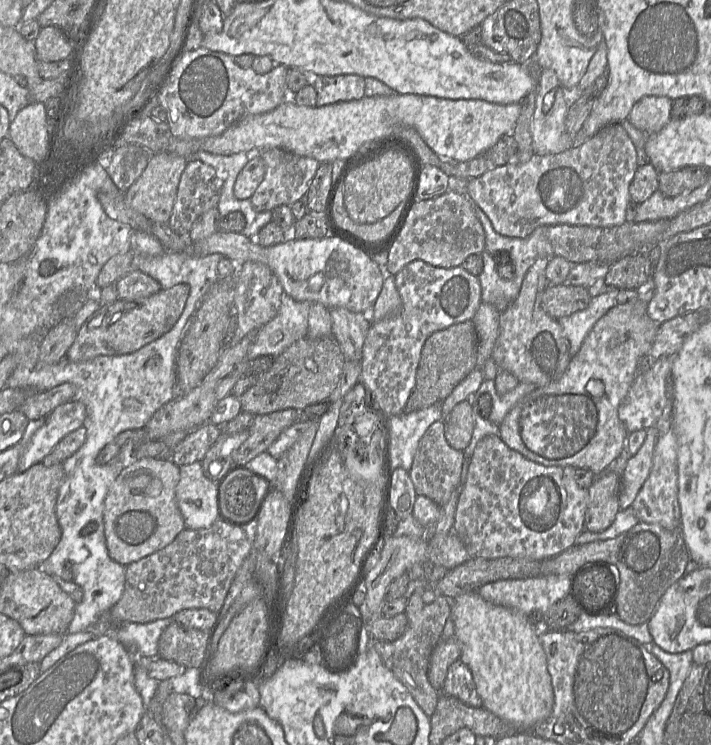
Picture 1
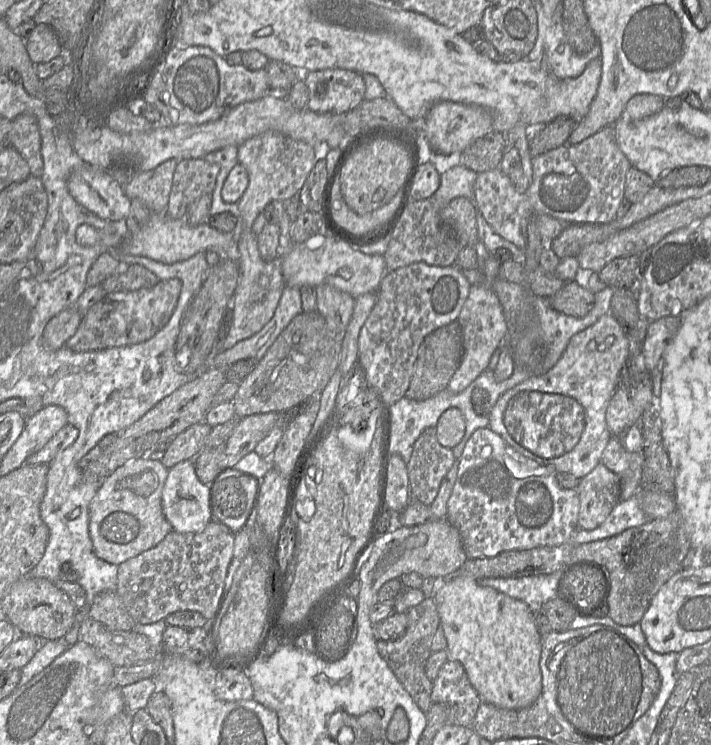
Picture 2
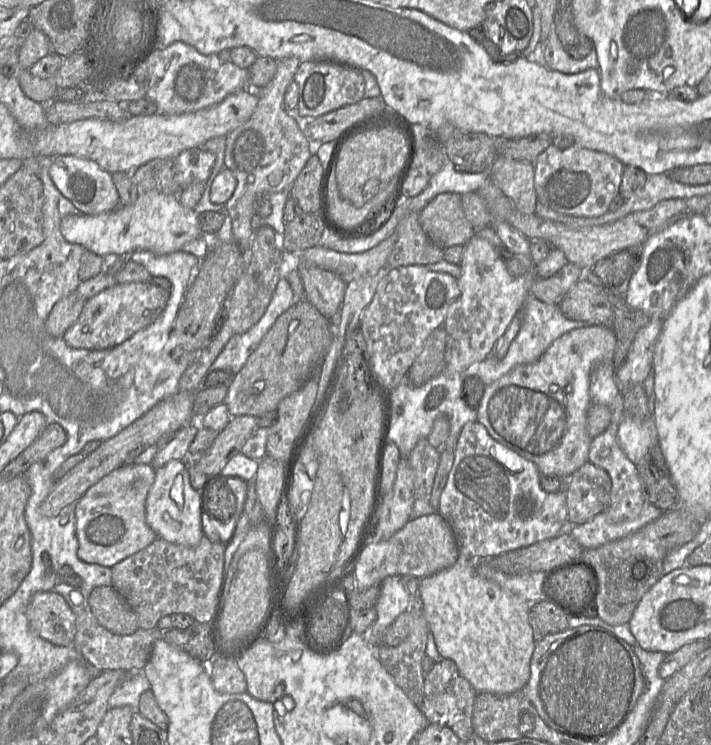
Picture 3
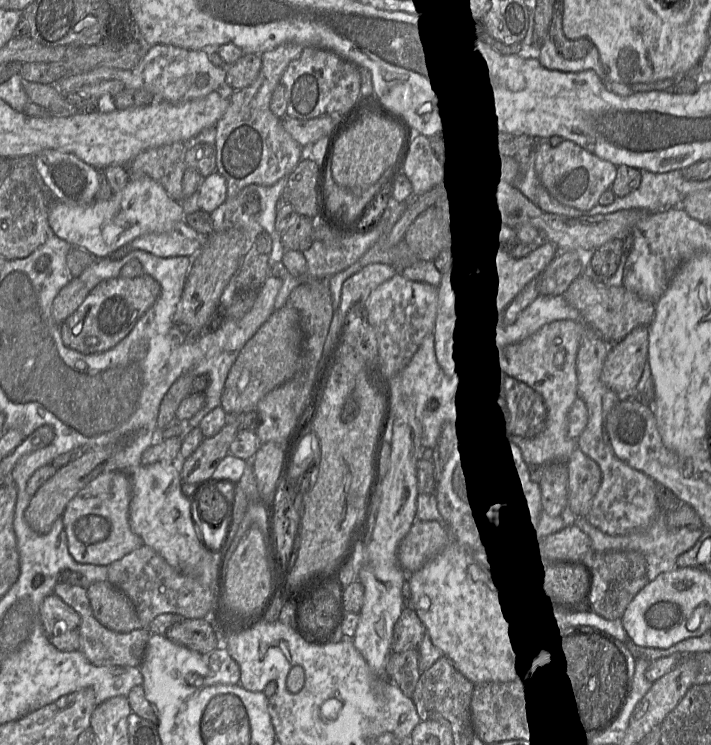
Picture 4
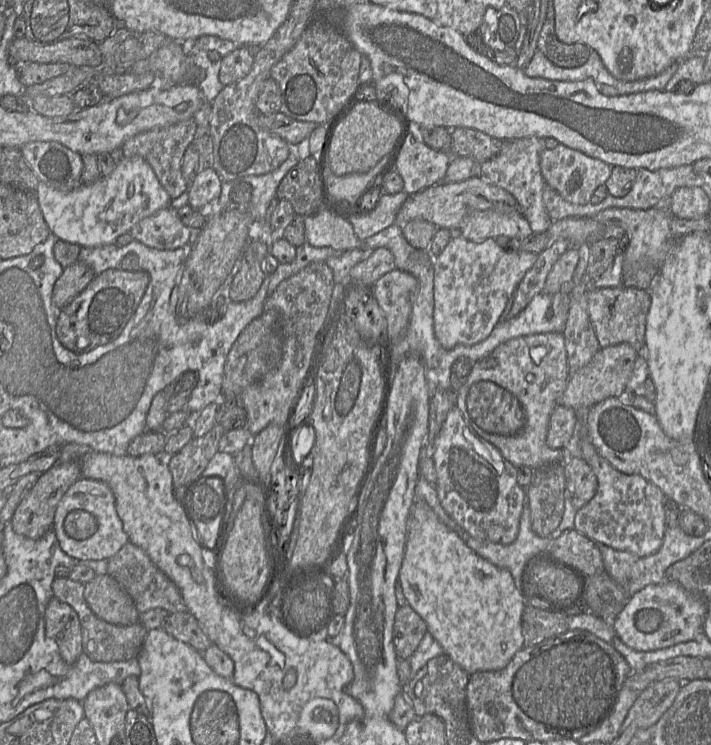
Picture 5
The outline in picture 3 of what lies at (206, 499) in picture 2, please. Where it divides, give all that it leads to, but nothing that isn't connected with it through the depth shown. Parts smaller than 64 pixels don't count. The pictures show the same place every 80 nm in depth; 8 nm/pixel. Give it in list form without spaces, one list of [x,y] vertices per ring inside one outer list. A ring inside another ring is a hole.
[[[171,460],[156,469],[156,477],[146,500],[146,521],[158,538],[168,542],[194,547],[205,536],[202,524],[202,491],[195,490],[190,482],[188,466],[183,460]]]

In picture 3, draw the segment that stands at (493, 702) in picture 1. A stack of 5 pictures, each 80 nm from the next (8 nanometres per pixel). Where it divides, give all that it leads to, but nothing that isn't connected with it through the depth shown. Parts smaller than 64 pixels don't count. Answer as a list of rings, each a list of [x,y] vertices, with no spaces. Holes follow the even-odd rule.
[[[460,557],[455,564],[421,578],[418,587],[424,616],[441,658],[453,661],[460,674],[478,692],[508,695],[529,681],[530,663],[536,641],[529,622],[529,603],[479,575],[475,560]]]

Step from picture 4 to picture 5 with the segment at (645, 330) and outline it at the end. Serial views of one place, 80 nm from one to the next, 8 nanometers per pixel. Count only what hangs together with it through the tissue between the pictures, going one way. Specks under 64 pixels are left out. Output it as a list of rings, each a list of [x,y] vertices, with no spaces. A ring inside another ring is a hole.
[[[628,343],[601,348],[587,365],[570,373],[567,386],[558,398],[558,405],[576,412],[579,408],[591,408],[605,399],[618,398],[626,391],[638,356],[639,352]]]

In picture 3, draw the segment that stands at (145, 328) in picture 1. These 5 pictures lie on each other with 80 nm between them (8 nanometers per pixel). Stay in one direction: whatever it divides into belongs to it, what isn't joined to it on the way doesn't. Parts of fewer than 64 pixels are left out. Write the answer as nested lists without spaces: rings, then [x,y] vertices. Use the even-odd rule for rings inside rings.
[[[150,277],[145,282],[116,283],[86,300],[77,321],[62,338],[76,349],[104,350],[115,347],[155,322],[165,310],[170,294],[171,282],[164,277]]]

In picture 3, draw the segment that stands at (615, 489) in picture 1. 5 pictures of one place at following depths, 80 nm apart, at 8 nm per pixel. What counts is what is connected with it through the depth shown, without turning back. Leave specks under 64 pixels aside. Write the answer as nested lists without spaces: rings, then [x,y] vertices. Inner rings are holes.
[[[586,462],[566,479],[568,520],[583,524],[602,513],[610,503],[611,478],[606,471]]]

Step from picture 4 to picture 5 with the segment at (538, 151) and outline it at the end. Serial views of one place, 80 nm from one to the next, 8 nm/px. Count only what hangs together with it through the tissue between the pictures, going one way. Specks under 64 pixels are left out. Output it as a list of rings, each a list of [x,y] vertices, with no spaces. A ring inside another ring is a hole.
[[[559,144],[554,149],[544,149],[540,155],[540,169],[548,186],[564,200],[578,205],[589,204],[595,190],[610,177],[612,166],[586,154]]]

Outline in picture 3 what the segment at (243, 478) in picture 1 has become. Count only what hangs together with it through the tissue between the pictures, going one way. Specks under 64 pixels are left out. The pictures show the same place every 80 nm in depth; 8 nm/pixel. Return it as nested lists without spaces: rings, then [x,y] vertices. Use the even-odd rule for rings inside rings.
[[[221,474],[208,477],[202,490],[202,529],[213,542],[222,542],[238,527],[245,515],[247,481]]]

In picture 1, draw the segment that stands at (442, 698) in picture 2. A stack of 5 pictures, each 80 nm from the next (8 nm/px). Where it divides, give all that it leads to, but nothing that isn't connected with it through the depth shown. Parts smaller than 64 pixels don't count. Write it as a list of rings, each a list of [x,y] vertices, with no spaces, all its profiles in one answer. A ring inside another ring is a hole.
[[[461,660],[450,665],[440,695],[453,696],[473,708],[483,706],[472,672]]]

